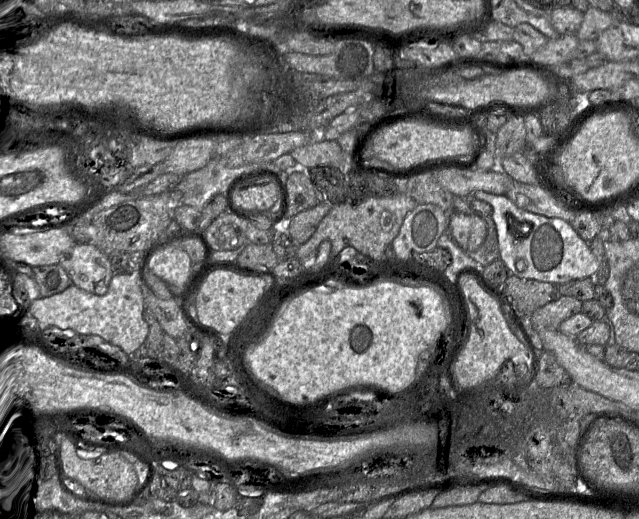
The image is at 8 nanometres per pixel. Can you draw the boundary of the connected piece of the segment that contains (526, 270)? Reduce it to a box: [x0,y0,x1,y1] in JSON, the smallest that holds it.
[473,191,597,285]

